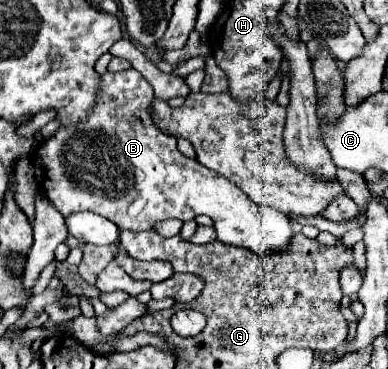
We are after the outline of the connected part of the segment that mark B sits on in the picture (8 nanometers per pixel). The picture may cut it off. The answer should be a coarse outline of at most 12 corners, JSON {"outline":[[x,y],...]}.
{"outline":[[136,69],[100,75],[84,129],[34,151],[64,217],[120,229],[208,215],[218,241],[286,251],[286,215],[176,149]]}

